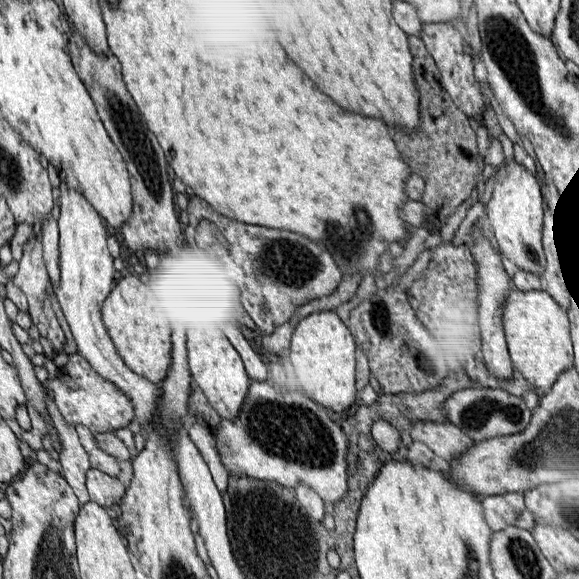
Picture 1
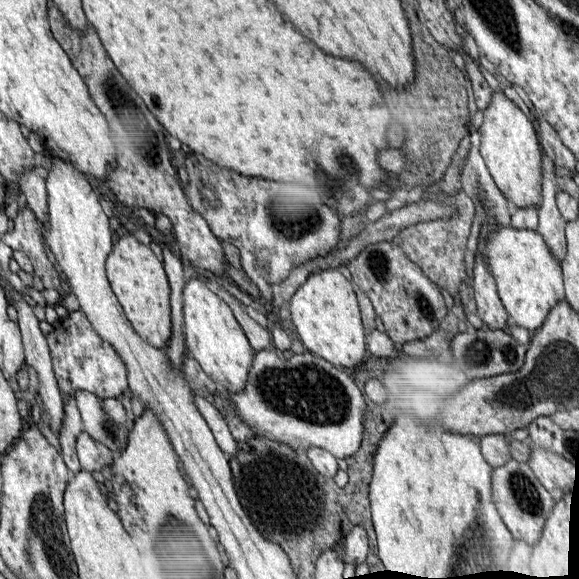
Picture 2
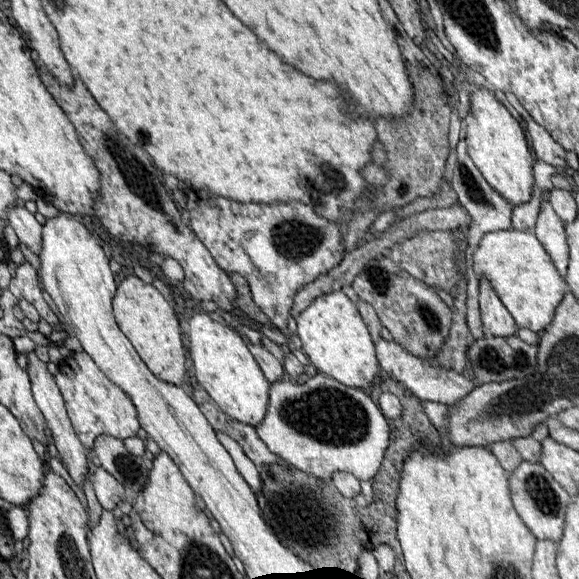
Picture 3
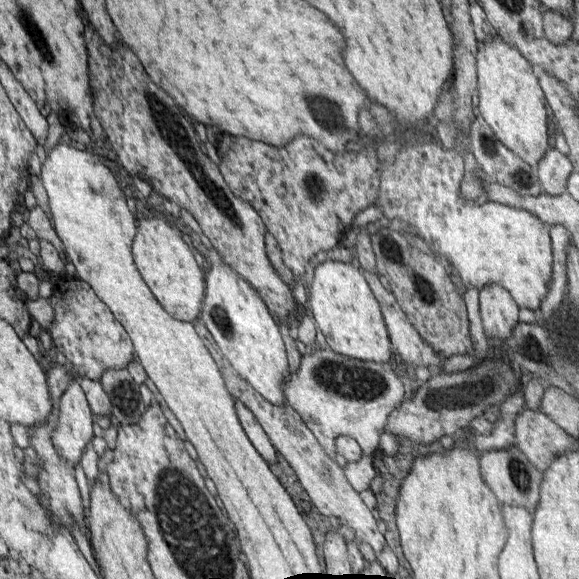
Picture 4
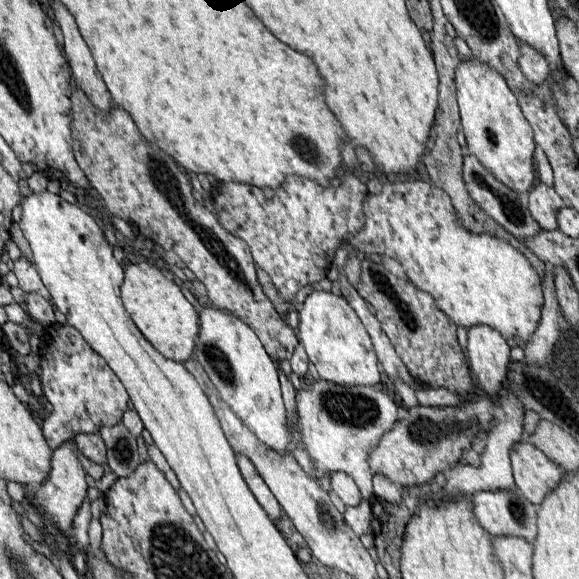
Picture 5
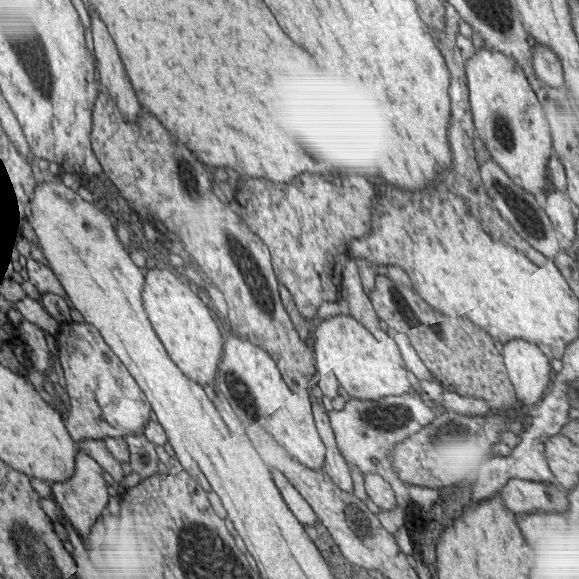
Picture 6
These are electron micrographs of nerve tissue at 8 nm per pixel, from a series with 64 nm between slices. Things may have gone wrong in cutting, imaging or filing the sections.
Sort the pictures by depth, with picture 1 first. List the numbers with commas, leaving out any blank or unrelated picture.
1, 2, 3, 4, 5, 6

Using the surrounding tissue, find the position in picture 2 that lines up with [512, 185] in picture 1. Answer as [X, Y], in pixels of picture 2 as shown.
[510, 129]

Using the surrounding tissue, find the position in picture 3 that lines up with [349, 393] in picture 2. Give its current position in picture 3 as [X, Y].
[366, 412]

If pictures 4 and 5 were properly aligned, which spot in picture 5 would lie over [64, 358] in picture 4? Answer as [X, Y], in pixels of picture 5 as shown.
[59, 414]

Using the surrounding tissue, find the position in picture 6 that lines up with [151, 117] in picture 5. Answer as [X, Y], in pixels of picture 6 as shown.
[174, 110]

